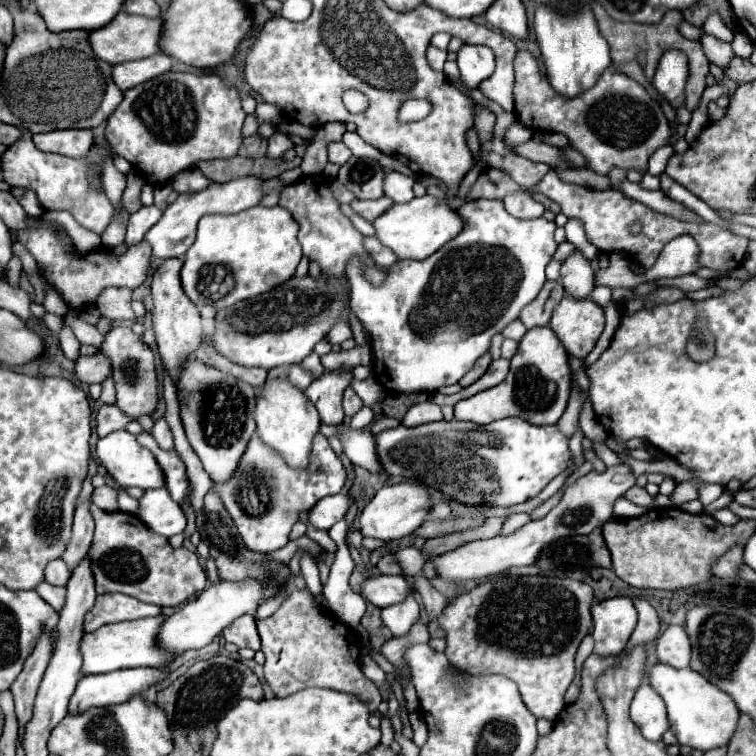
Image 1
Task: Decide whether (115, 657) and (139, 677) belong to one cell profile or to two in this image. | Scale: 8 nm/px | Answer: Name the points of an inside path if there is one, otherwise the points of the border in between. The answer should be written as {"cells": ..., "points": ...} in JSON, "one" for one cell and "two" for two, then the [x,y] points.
{"cells":"two","points":[[82,676],[111,673],[115,670],[122,669],[158,667]]}

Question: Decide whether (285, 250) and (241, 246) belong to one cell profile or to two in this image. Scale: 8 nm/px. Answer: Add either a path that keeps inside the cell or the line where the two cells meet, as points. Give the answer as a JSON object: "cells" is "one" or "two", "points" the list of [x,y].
{"cells":"one","points":[[284,249],[264,253]]}

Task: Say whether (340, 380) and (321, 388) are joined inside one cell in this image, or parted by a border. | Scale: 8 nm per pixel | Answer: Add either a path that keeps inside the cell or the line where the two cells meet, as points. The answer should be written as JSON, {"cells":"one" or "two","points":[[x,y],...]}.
{"cells":"one","points":[[330,382]]}

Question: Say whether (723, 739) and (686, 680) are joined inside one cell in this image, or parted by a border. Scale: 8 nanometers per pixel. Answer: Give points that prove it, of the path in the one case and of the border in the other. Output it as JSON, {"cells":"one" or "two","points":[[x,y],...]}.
{"cells":"one","points":[[704,712]]}

